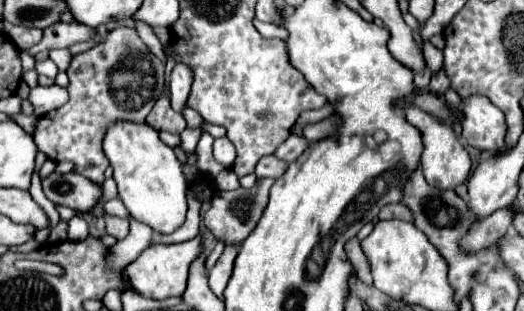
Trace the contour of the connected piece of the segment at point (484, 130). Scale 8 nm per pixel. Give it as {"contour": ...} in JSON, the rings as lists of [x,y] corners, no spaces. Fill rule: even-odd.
{"contour":[[[469,97],[463,111],[463,137],[471,147],[489,153],[501,153],[507,149],[507,125],[501,109],[497,109],[487,97]]]}

